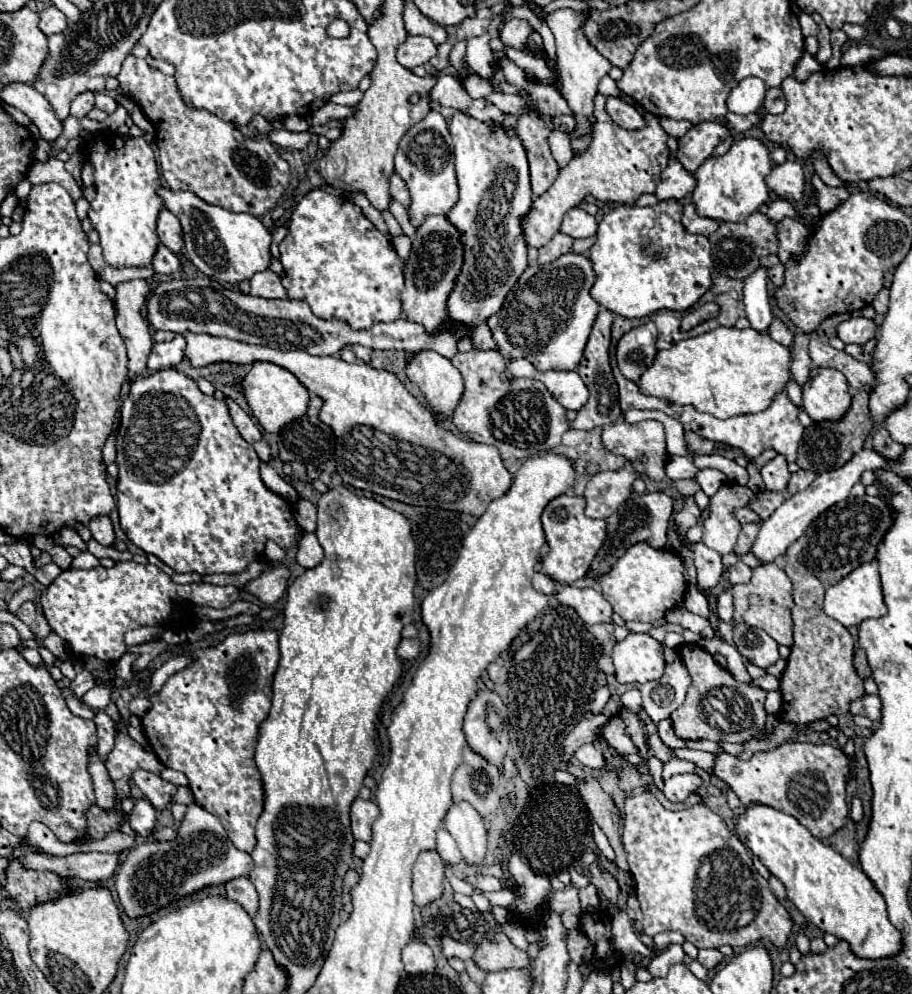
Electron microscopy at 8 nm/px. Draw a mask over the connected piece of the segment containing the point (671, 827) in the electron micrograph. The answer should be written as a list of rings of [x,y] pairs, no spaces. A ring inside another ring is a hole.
[[[645,790],[625,800],[623,820],[623,848],[627,852],[629,872],[635,880],[635,894],[643,910],[645,934],[655,936],[659,932],[679,930],[683,932],[685,940],[693,942],[697,948],[719,948],[723,944],[743,948],[761,938],[771,940],[775,946],[785,946],[791,932],[789,912],[773,896],[767,880],[755,870],[751,852],[727,828],[723,818],[703,804],[671,812]]]

